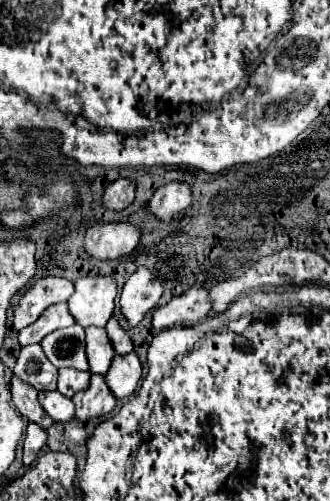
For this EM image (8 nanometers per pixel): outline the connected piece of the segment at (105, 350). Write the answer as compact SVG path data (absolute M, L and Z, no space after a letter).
M86 327L84 331L86 331L86 355L90 361L90 373L106 375L110 361L116 355L112 351L108 333L102 327Z

